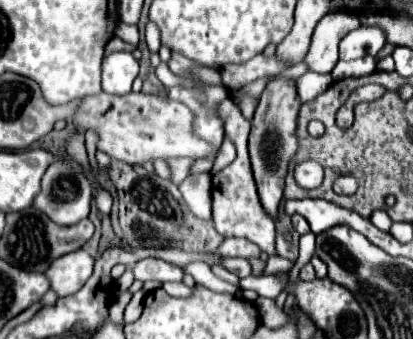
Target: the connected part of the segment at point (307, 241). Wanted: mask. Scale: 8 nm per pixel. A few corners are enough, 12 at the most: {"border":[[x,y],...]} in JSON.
{"border":[[300,236],[299,256],[290,270],[296,280],[300,270],[315,254],[316,236]]}

